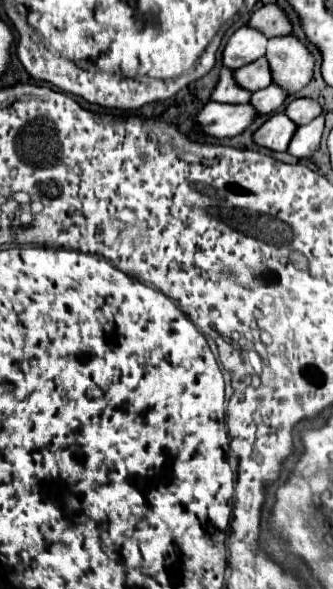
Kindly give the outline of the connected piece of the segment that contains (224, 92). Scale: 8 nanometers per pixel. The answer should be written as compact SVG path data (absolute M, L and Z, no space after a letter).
M223 68L219 74L219 80L215 84L215 90L211 94L209 100L213 102L221 102L221 104L247 104L251 98L251 92L239 88L233 82L233 72Z

